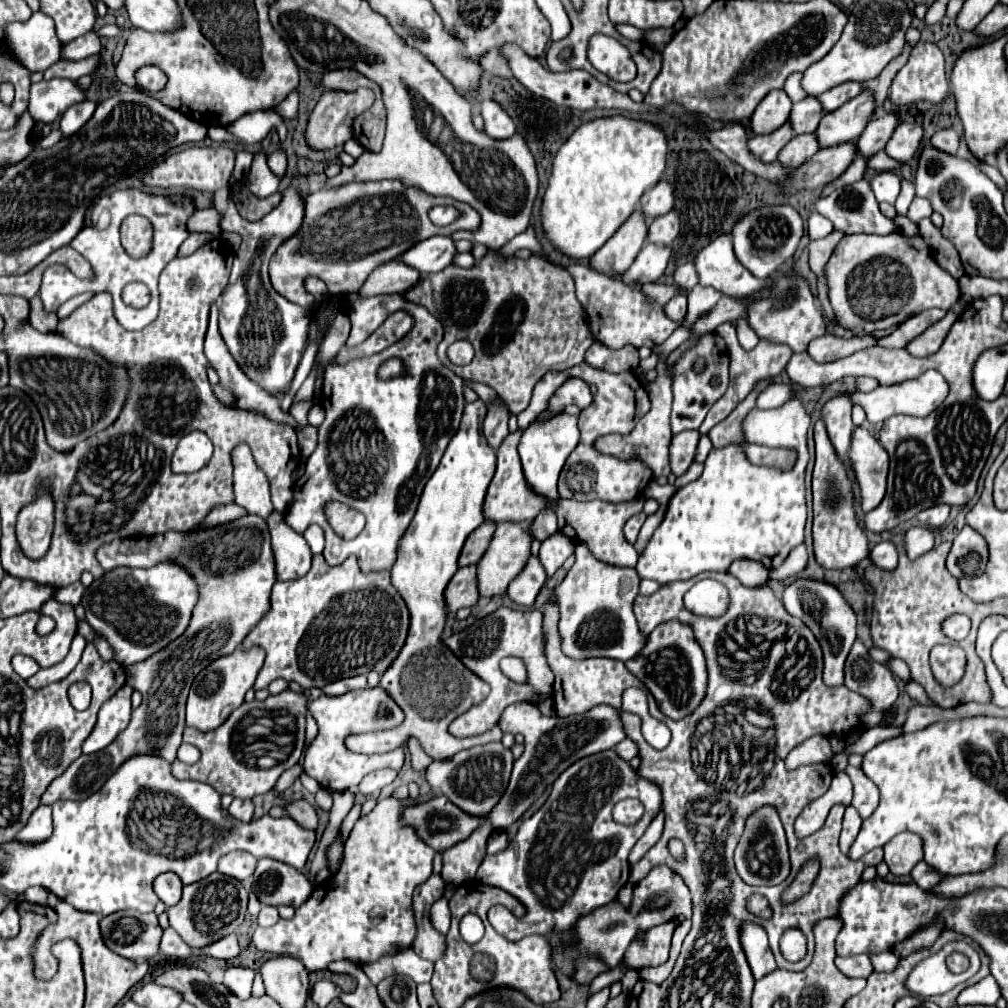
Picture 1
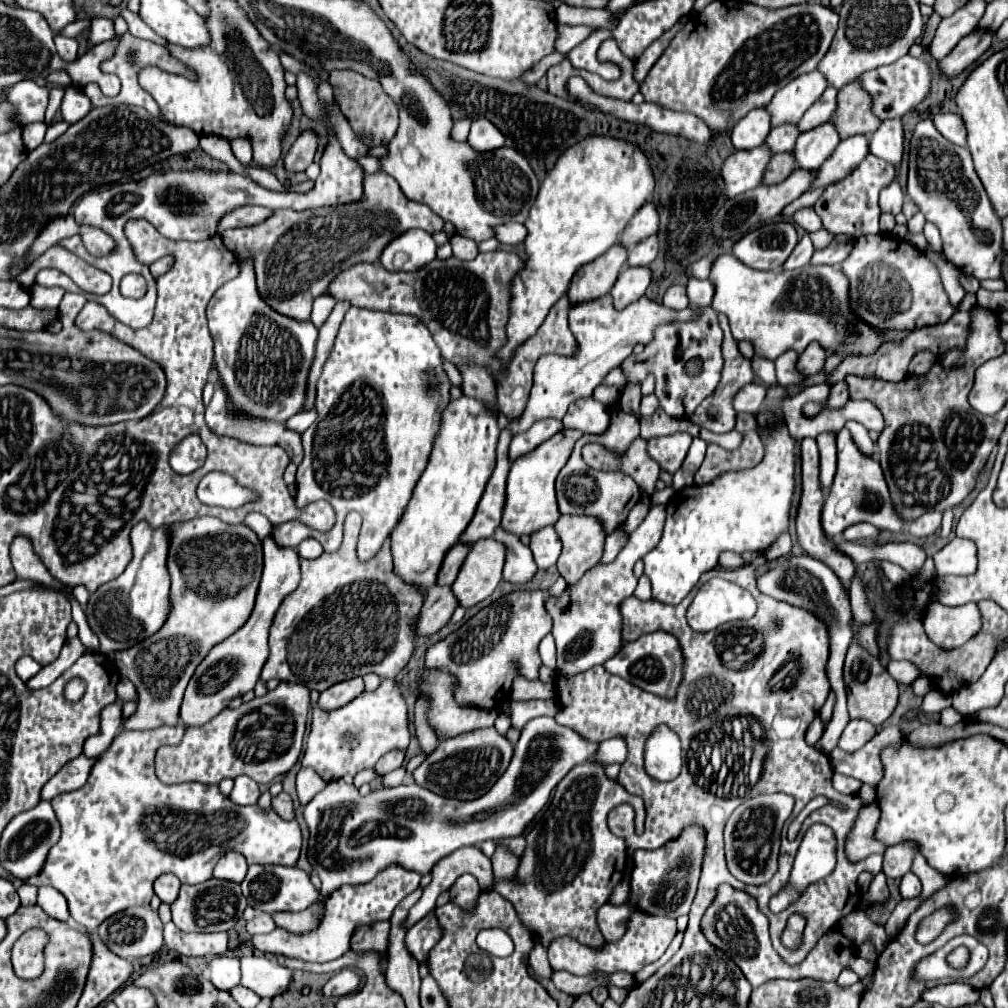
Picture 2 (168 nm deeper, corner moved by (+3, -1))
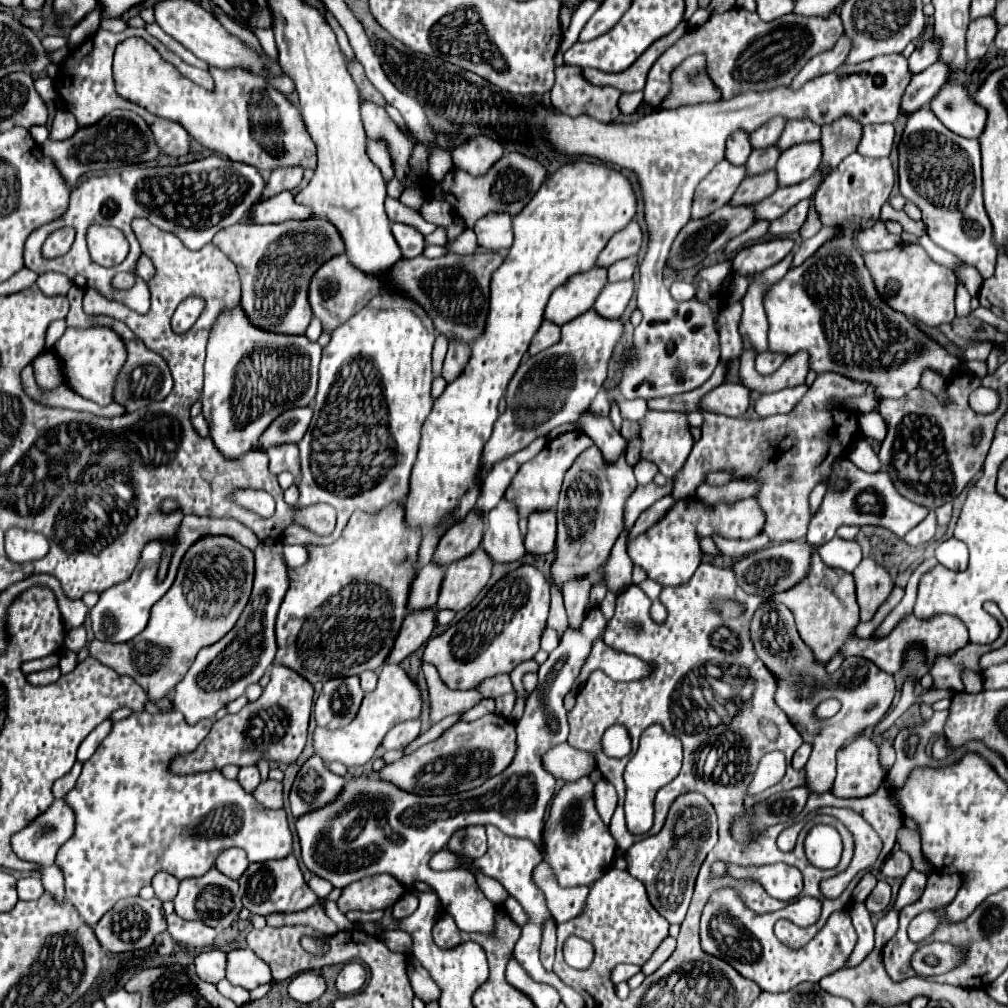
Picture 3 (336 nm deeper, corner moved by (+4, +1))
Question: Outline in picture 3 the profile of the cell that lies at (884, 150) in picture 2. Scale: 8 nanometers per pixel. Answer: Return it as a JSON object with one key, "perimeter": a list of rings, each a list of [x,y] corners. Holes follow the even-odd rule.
{"perimeter":[[[878,123],[878,125],[864,127],[858,153],[866,157],[888,157],[892,147],[894,147],[894,125]]]}

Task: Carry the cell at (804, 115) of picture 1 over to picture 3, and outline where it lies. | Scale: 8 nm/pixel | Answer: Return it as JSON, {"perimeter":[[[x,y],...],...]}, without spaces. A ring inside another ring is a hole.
{"perimeter":[[[776,145],[766,147],[766,149],[754,149],[750,153],[750,159],[746,161],[748,175],[756,175],[756,173],[764,173],[764,171],[774,169],[778,157],[780,157],[780,149]]]}

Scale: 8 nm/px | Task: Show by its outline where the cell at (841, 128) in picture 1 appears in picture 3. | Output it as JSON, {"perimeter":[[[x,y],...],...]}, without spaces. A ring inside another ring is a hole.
{"perimeter":[[[820,141],[798,143],[798,145],[782,151],[782,155],[776,163],[780,187],[796,185],[802,179],[808,179],[818,169],[820,163],[822,163],[822,145],[820,145]]]}

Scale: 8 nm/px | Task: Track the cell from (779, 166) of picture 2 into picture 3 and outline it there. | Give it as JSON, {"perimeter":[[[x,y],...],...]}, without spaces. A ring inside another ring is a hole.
{"perimeter":[[[774,169],[760,175],[750,175],[740,183],[730,203],[760,203],[762,199],[770,197],[778,187],[780,185],[778,185],[778,177]]]}

